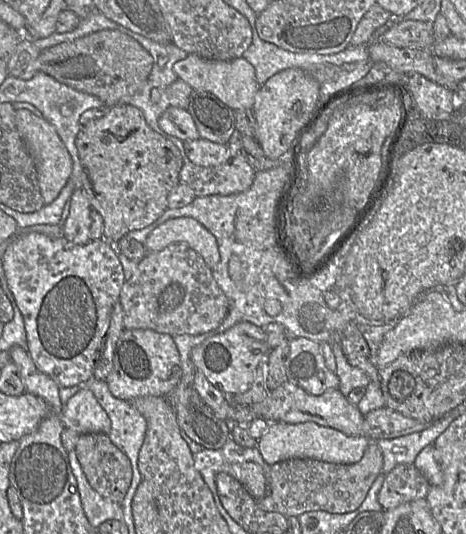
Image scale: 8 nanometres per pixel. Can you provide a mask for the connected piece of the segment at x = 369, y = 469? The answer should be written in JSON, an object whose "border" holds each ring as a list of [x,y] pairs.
{"border":[[[370,442],[361,460],[354,464],[336,464],[310,458],[290,458],[271,466],[271,493],[257,500],[267,512],[300,516],[309,511],[347,513],[360,507],[375,479],[382,473],[383,456],[376,442]]]}

